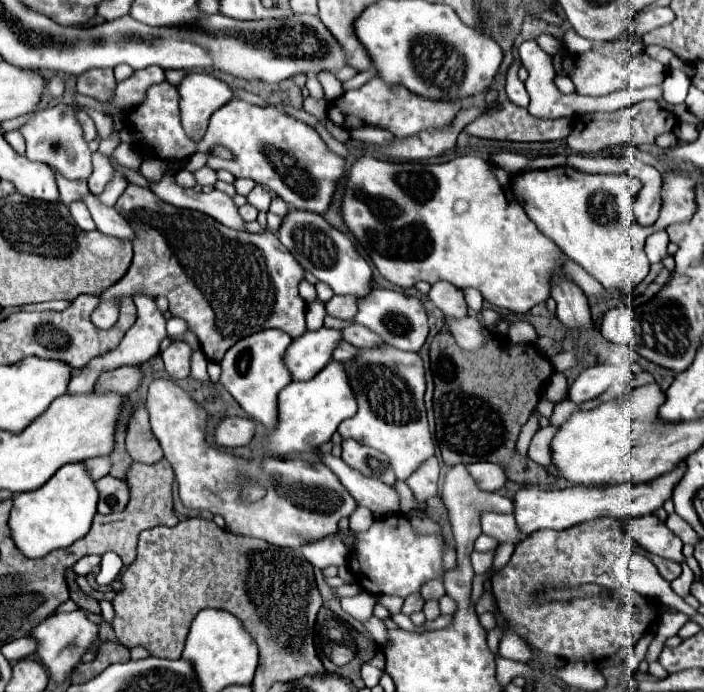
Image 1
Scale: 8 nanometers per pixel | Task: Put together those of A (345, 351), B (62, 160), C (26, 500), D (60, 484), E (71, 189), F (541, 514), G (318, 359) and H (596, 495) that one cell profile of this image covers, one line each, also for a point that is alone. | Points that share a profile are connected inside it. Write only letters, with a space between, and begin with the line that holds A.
A
B
C D
E
F H
G

